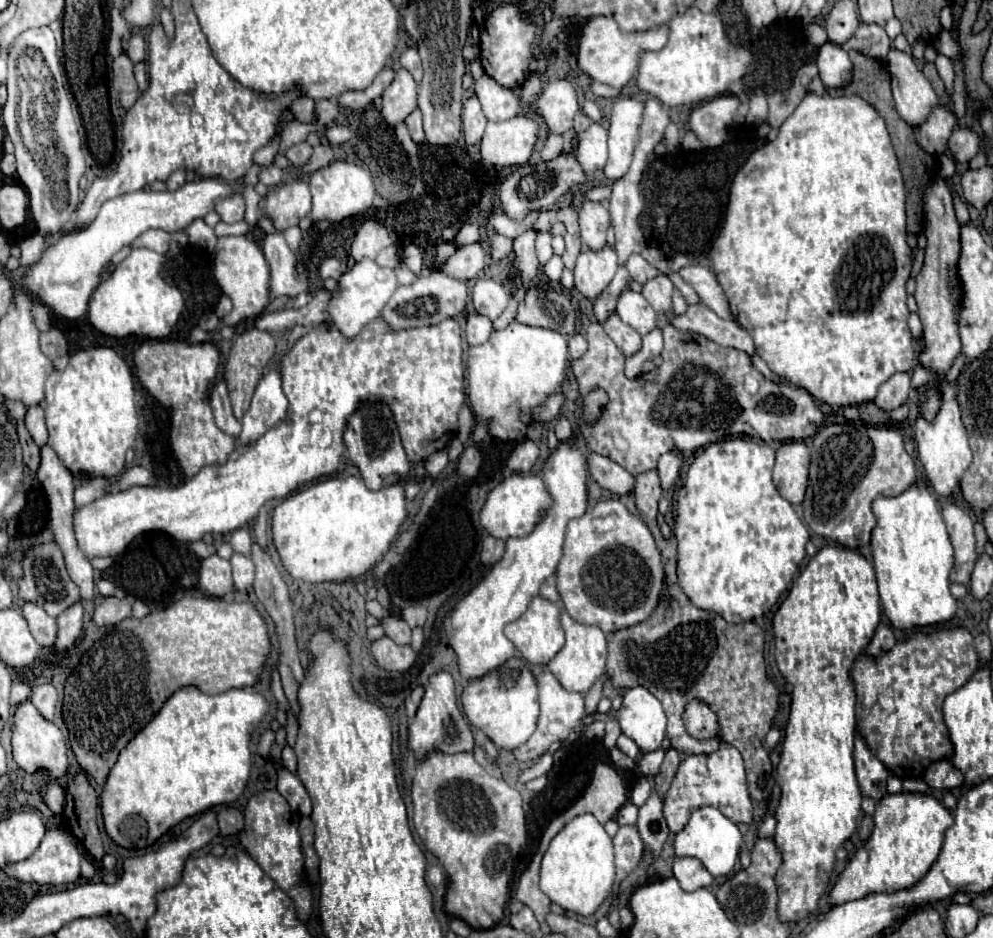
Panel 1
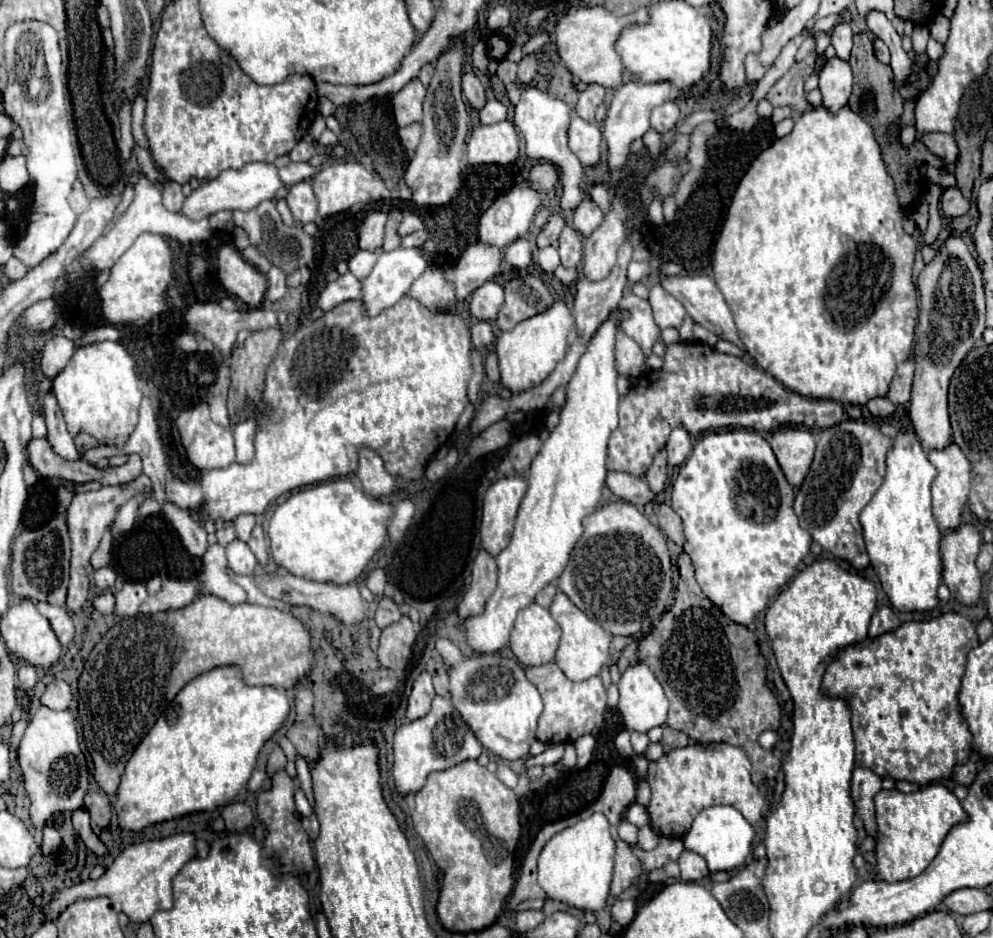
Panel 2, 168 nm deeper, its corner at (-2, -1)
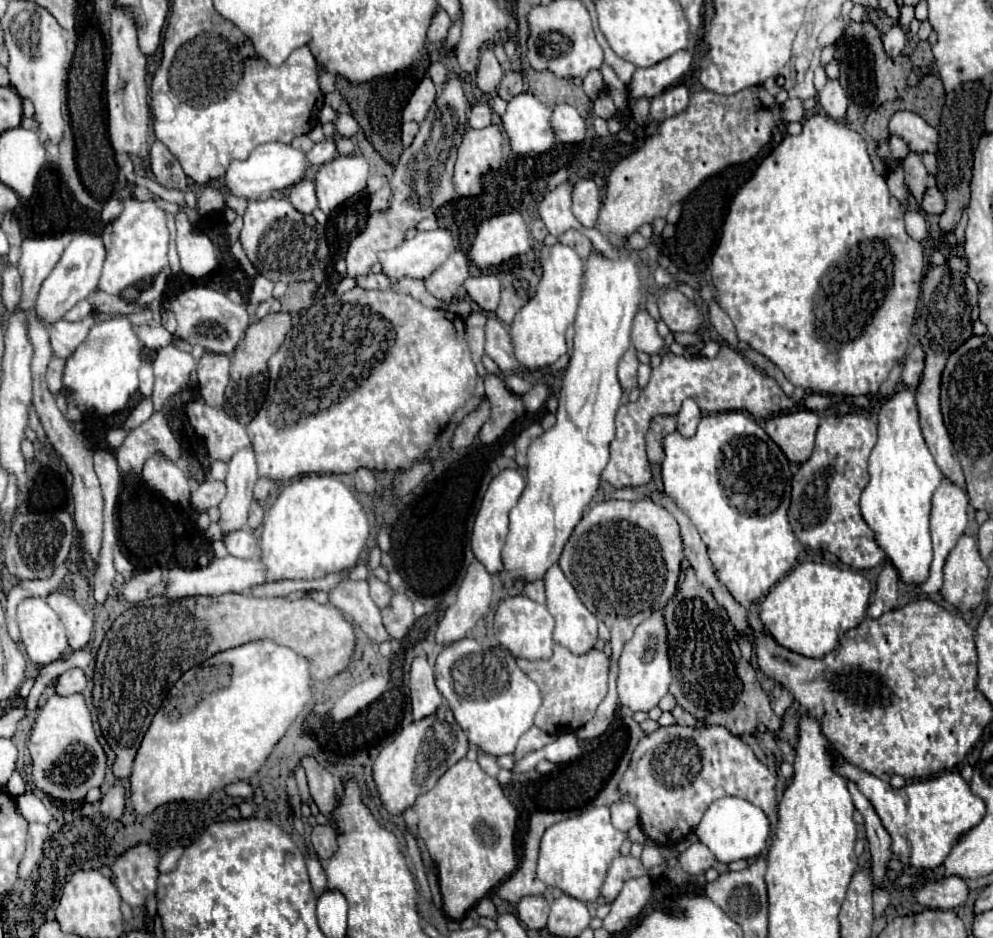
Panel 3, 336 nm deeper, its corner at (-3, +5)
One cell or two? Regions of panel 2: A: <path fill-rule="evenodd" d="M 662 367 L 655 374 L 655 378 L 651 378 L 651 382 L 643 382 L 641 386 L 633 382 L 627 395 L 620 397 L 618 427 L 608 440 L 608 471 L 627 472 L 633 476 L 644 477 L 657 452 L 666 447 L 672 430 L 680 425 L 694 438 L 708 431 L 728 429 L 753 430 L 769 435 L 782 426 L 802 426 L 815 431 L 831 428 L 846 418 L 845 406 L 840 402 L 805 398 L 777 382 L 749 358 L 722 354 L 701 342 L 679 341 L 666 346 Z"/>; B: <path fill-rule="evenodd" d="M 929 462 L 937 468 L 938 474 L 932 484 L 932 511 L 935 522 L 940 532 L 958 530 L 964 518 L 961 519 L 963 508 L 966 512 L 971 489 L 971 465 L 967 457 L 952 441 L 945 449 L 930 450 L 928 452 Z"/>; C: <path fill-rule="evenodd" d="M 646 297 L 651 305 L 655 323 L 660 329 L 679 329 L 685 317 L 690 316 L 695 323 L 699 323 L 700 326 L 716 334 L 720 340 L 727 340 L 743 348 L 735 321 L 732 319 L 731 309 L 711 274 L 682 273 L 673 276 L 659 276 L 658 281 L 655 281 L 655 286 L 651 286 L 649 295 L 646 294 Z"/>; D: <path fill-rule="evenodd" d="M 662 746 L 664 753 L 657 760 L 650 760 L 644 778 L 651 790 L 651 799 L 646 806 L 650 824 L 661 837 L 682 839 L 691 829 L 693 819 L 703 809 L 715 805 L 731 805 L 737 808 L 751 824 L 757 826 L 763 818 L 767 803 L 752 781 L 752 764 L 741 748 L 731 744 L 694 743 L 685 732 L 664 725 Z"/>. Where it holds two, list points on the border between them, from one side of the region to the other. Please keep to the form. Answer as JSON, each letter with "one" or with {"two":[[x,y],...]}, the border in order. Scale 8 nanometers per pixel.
{"A":"one","B":"one","C":{"two":[[657,281],[682,304],[688,315]]},"D":{"two":[[692,742],[680,747],[674,747],[664,753]]}}

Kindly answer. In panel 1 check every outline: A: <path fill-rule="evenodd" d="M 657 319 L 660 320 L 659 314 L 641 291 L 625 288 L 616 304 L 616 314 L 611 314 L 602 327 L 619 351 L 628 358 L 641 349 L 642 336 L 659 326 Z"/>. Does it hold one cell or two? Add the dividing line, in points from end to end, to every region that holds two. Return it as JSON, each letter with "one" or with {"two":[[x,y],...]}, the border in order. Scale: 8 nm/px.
{"A":{"two":[[615,314],[628,325],[642,335]]}}

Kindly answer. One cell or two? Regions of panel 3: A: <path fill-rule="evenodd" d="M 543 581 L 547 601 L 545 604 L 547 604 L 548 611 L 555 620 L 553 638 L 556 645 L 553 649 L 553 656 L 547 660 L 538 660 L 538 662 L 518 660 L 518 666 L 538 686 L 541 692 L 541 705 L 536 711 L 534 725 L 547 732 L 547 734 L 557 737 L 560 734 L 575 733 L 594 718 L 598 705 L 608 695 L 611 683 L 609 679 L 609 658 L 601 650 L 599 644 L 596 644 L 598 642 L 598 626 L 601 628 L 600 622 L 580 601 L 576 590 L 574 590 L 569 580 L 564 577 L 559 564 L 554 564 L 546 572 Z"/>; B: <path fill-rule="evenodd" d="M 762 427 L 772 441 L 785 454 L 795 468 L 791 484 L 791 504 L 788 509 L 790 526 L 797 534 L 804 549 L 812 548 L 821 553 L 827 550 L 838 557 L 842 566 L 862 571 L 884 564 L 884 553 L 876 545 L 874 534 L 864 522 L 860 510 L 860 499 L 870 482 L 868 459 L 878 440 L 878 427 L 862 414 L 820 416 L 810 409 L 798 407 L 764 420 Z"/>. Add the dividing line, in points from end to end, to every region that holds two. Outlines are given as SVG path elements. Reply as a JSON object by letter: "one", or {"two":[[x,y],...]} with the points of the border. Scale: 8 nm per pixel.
{"A":{"two":[[556,644],[566,647],[576,655],[583,655],[591,649],[598,647]]},"B":{"two":[[822,416],[815,431],[812,452],[805,461],[795,468]]}}

